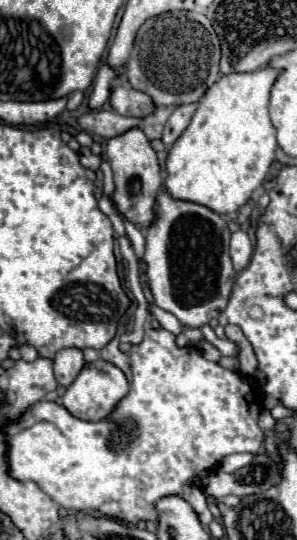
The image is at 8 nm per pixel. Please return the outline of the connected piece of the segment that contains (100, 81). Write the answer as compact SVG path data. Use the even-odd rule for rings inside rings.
M103 62L97 70L97 76L95 76L95 84L93 84L93 92L91 92L91 98L89 98L89 108L101 108L109 96L111 96L111 86L113 82L119 78L119 74L115 72L115 68L111 68L107 62Z

